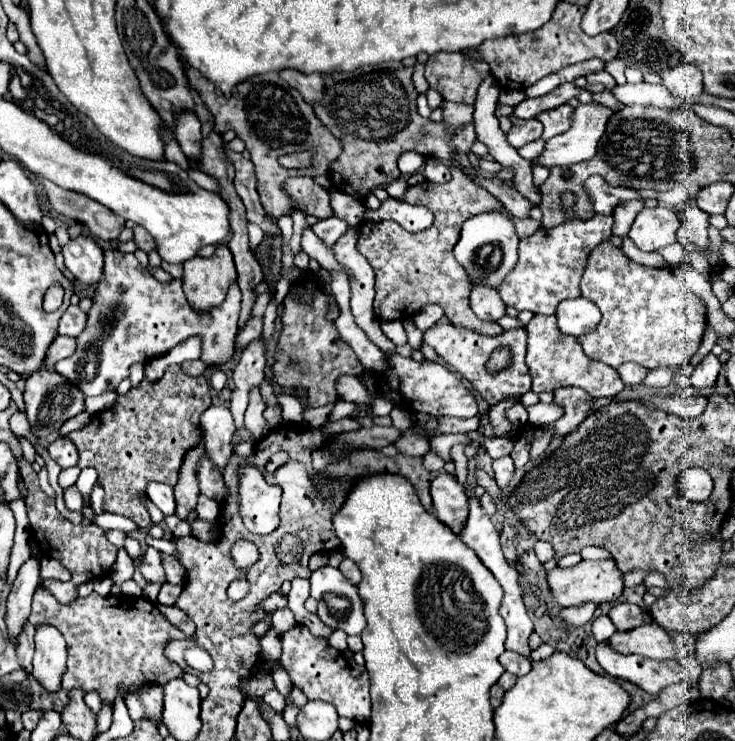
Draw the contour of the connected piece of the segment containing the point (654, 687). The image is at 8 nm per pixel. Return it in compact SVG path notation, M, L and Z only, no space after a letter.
M600 642L596 646L596 658L598 664L608 672L608 676L628 680L648 694L658 694L666 686L688 678L688 670L678 658L650 660L636 654L624 656L606 646L606 642Z

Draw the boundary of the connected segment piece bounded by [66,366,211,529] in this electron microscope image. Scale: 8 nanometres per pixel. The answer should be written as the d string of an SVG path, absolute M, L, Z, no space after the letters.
M170 366L160 380L144 378L124 396L118 396L112 408L94 414L84 428L66 436L78 448L78 466L96 468L98 484L106 492L106 512L122 514L141 529L152 526L144 488L152 480L168 486L176 484L184 454L202 439L196 430L200 415L211 406L210 388L203 375L188 376L180 366Z

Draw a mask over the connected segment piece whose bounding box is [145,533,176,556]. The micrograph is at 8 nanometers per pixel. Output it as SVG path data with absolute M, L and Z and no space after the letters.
M147 533L145 540L149 546L156 548L160 552L172 556L174 556L174 554L176 553L174 545L172 544L171 541L165 539L154 539L151 537L149 533Z

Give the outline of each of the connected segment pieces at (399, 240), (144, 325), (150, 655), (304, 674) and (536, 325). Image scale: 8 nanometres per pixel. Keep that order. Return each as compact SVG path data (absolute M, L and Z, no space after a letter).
M450 166L452 178L446 184L422 182L408 186L404 200L408 204L422 204L434 212L434 224L422 232L408 232L392 220L372 222L364 220L358 226L356 250L368 260L376 274L376 298L374 314L378 320L402 320L418 314L428 304L438 304L444 308L444 316L464 328L472 328L478 334L496 336L502 332L496 322L482 322L468 304L470 280L464 268L456 262L452 248L460 238L460 228L464 220L474 214L488 212L498 206L498 200L482 186L478 186L460 166Z
M108 250L104 254L104 276L96 288L94 304L88 312L88 326L76 338L78 350L74 356L56 362L54 370L60 372L60 376L64 376L66 380L72 380L72 384L76 384L80 388L80 392L84 392L84 396L98 396L108 390L116 390L118 384L128 376L130 364L148 362L150 358L162 356L162 354L170 352L170 348L174 348L178 342L182 342L184 338L194 336L194 334L200 334L204 340L200 358L210 366L222 366L234 354L234 336L238 332L240 300L242 300L240 288L238 288L238 284L232 284L226 300L220 306L212 308L206 314L198 314L186 302L180 280L172 280L170 284L162 284L148 272L148 268L140 266L140 262L134 258L134 254L122 254L118 250Z
M38 586L32 600L30 622L34 626L46 622L62 632L68 644L68 666L62 680L66 690L98 690L100 698L112 704L120 682L126 684L126 690L132 690L134 686L148 680L166 684L172 678L182 678L184 670L170 662L162 650L164 644L172 638L188 640L192 636L186 636L182 630L174 628L150 600L130 602L122 600L122 596L124 594L120 594L120 600L114 598L110 604L110 596L102 598L92 592L88 598L76 598L74 602L62 606L44 586Z
M296 624L292 630L284 632L282 636L282 658L292 684L300 688L308 700L324 700L336 706L340 716L346 716L354 720L356 724L368 724L370 722L370 682L368 676L354 678L350 674L350 664L344 658L344 654L336 648L328 646L326 638L314 636L308 626Z
M534 316L526 324L526 332L528 332L526 364L530 368L532 390L536 394L552 392L560 386L578 386L578 388L584 388L594 398L602 398L602 396L610 398L610 396L616 396L624 388L620 374L612 366L590 360L580 350L578 338L560 332L560 328L556 326L556 316Z

